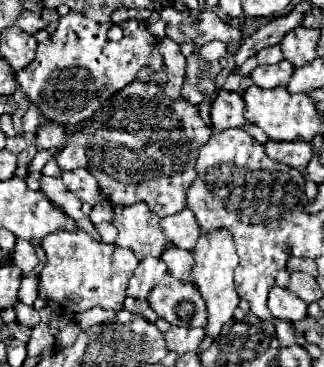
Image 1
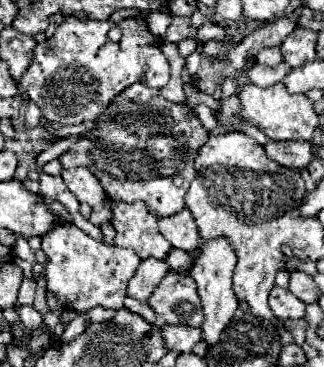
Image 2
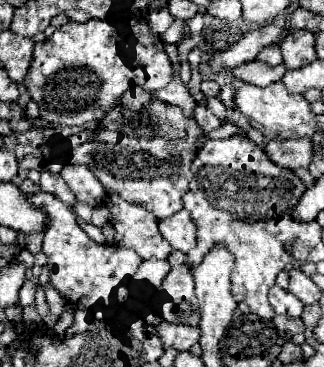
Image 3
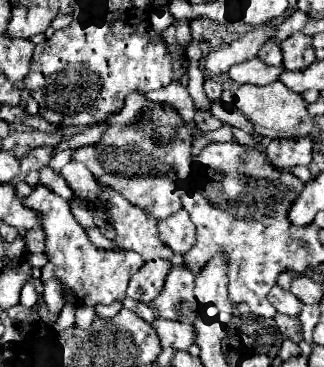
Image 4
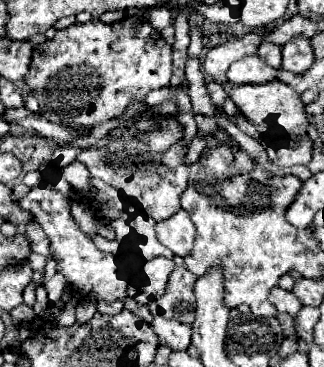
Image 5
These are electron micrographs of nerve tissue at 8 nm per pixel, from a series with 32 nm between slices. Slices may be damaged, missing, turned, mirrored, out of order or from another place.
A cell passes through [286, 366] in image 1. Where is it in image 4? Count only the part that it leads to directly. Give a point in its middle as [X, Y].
[290, 350]

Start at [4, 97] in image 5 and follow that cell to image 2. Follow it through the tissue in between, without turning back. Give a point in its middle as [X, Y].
[1, 84]

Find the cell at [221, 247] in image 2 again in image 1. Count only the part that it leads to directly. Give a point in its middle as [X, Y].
[215, 256]

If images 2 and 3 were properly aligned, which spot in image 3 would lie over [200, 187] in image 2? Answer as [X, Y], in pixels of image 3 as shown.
[200, 187]

